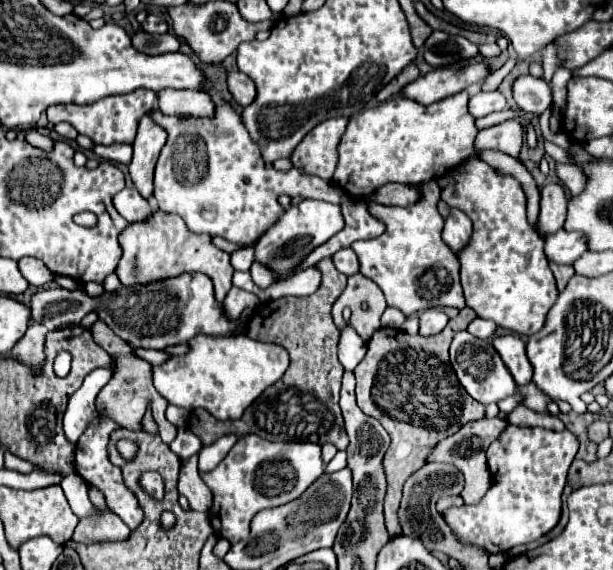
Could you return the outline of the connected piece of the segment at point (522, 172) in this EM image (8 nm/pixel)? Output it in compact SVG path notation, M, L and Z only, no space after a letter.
M495 150L485 152L485 156L481 156L481 160L485 160L499 174L511 176L521 184L521 188L527 196L527 216L529 216L529 222L535 226L535 218L537 218L537 210L539 210L539 190L535 186L533 176L529 174L529 170L519 160L509 158L507 154L501 154L501 152L495 152Z

